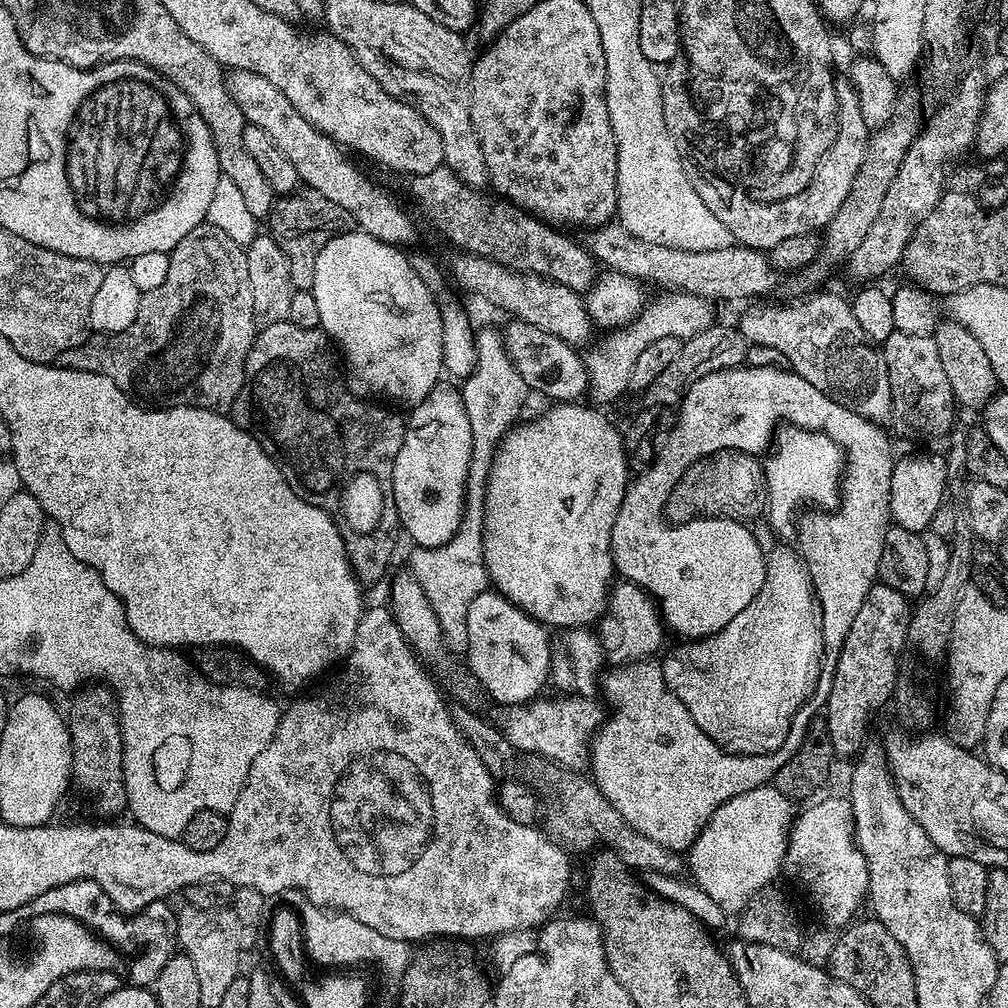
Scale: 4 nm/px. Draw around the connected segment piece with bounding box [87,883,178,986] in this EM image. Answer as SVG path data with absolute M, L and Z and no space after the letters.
M101 884L96 886L96 896L92 896L92 921L88 923L88 928L94 930L101 937L108 938L124 948L140 948L140 952L133 960L130 966L129 980L136 986L148 986L155 983L158 974L161 973L162 967L169 958L174 954L177 938L177 913L167 905L168 902L163 900L155 900L143 912L133 915L131 918L124 919L126 922L112 916L114 913L114 905L109 896L102 890Z

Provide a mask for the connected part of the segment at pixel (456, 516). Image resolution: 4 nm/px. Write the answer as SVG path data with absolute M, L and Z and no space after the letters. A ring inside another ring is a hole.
M447 382L432 388L411 412L412 417L406 420L402 446L390 463L390 503L396 507L399 527L408 531L413 545L441 548L458 531L466 511L468 467L474 464L470 418L466 418L461 389L451 388Z

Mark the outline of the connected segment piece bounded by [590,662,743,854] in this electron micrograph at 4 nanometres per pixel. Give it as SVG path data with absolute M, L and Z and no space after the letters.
M635 662L626 663L611 669L612 673L604 680L604 696L612 703L613 712L605 719L604 723L597 729L595 735L590 741L590 771L591 779L594 781L600 793L612 803L614 810L618 810L618 814L622 814L622 818L634 830L638 830L638 834L642 834L646 838L650 838L654 842L658 842L662 846L666 846L672 852L677 854L687 853L692 844L698 838L698 834L708 825L708 819L714 814L714 810L718 810L718 806L722 806L730 798L734 798L743 791L740 788L716 788L716 784L708 784L708 780L712 780L712 772L716 772L716 780L720 780L720 776L724 776L724 772L720 772L720 764L716 764L718 756L716 752L709 746L709 743L699 734L694 722L694 718L690 718L690 714L686 710L686 706L682 706L682 702L672 693L666 685L664 685L664 673L659 663L650 664L652 662Z

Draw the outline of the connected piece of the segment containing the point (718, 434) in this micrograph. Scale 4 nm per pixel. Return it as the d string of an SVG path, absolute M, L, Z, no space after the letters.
M741 366L738 368L725 368L714 372L708 372L704 376L697 377L693 381L691 387L688 388L687 392L684 393L684 397L681 400L678 411L680 414L678 420L671 430L670 434L666 438L666 442L662 448L655 453L653 460L645 467L641 472L642 474L636 475L629 481L627 490L624 491L622 506L619 507L618 517L614 520L614 525L611 526L611 554L612 554L612 565L613 569L617 572L617 575L625 581L633 582L643 588L645 592L650 594L655 600L657 609L661 615L663 623L667 626L669 631L674 630L676 633L684 636L682 638L693 640L693 639L704 639L704 632L709 636L718 632L719 628L724 628L731 622L732 614L736 612L740 614L742 610L750 604L748 601L748 594L754 599L757 596L758 590L762 588L762 582L765 581L765 574L760 574L760 559L766 554L765 551L752 541L752 534L747 529L748 526L743 521L732 520L728 517L709 517L701 516L694 517L691 519L685 519L682 524L668 524L664 520L662 514L662 508L666 503L674 488L679 484L680 478L685 474L686 470L694 463L701 463L703 460L715 457L712 456L718 452L729 452L731 450L738 450L742 453L765 453L778 428L780 420L778 420L778 410L789 412L790 415L794 416L793 421L800 425L801 428L817 429L823 431L829 438L843 449L846 455L846 467L844 469L842 491L840 492L839 505L835 510L808 510L801 515L800 529L796 532L795 543L798 545L798 551L801 556L804 557L804 564L808 568L808 573L812 579L812 585L816 591L816 601L820 603L820 609L822 610L822 630L824 631L825 641L842 642L846 638L846 634L850 634L850 626L854 626L854 618L862 610L862 602L870 594L872 585L877 583L880 575L880 559L882 558L882 546L886 542L886 530L890 527L891 517L891 474L892 465L894 463L894 455L892 456L892 444L888 441L889 433L885 431L879 424L873 424L871 420L862 418L861 415L854 414L848 407L842 406L838 401L831 400L831 398L822 393L818 388L807 382L806 378L802 378L797 372L785 367L747 367Z

